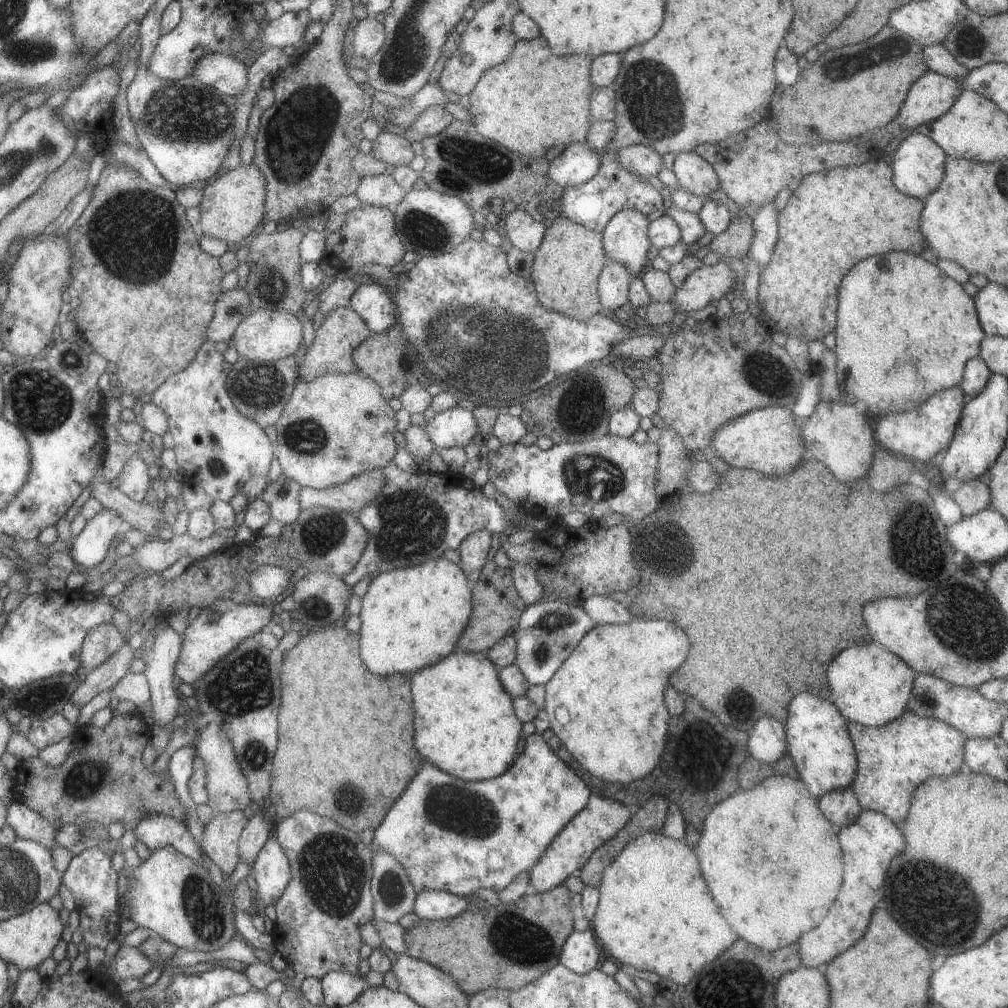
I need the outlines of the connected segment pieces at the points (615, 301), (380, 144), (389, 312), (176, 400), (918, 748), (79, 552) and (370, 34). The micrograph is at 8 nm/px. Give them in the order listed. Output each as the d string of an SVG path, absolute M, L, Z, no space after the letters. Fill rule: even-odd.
M607 261L598 276L598 299L603 313L611 315L617 308L626 308L628 286L632 276L628 269L618 262Z
M388 129L379 132L375 140L372 140L371 154L377 160L394 167L408 165L415 156L410 143L400 131Z
M358 276L348 306L361 317L371 333L381 332L397 322L396 306L389 291L365 276Z
M206 338L193 360L152 392L150 402L165 413L168 432L174 441L172 451L185 483L201 487L211 502L228 502L236 494L254 500L269 483L267 471L269 462L275 458L275 447L256 422L234 407L221 367L223 357L214 345Z
M909 710L880 727L846 724L857 759L851 789L862 809L884 814L897 826L908 815L913 790L926 778L955 775L964 769L965 738L946 722L918 717Z
M103 509L86 521L83 530L70 543L68 555L80 570L95 567L107 554L113 536L118 535L122 518L109 509Z
M373 16L352 23L352 47L357 57L369 60L384 43L384 26Z

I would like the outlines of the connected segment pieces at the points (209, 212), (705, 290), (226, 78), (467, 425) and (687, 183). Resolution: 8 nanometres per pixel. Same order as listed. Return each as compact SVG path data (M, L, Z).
M251 162L226 170L202 185L202 199L198 204L202 234L224 240L229 246L249 235L261 220L265 220L265 181L261 171Z
M719 261L714 265L703 265L688 274L671 300L677 311L698 311L709 302L718 301L726 292L733 291L736 276L728 265L727 261Z
M206 54L195 61L192 74L218 93L235 97L247 86L247 69L242 59L224 54Z
M458 406L434 413L432 419L423 424L423 427L436 450L464 447L469 442L481 439L472 412Z
M694 151L677 153L672 164L672 173L679 187L705 200L710 192L715 192L720 187L713 167Z

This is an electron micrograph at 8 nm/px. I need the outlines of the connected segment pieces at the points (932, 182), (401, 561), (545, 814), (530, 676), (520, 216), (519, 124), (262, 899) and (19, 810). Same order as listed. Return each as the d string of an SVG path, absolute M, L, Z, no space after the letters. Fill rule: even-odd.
M915 131L907 132L892 146L889 156L887 162L891 167L892 183L897 192L924 201L941 184L946 154L928 136Z
M393 461L382 469L384 485L373 502L355 513L363 525L368 539L359 560L342 577L352 587L362 577L370 579L382 572L414 567L443 556L445 551L455 550L472 532L486 530L491 534L508 534L521 530L516 521L505 518L503 510L494 499L487 499L479 488L463 474L433 473L421 468L409 474L401 471Z
M531 733L524 738L523 749L515 757L512 765L499 776L484 781L464 781L451 776L430 762L423 762L421 768L414 774L406 789L397 798L387 814L382 818L379 826L373 831L372 841L369 845L372 851L385 851L389 853L405 869L409 882L413 885L414 891L418 895L424 890L445 891L460 897L466 897L475 891L489 889L494 893L503 890L514 876L522 872L529 872L534 862L545 852L546 846L553 840L557 833L569 822L588 802L590 790L585 786L584 780L575 774L543 740L541 735Z
M547 597L538 603L525 607L518 622L518 629L512 634L516 640L514 664L523 673L530 685L544 685L553 673L571 654L584 634L596 624L588 617L579 603L565 603L557 597Z
M517 208L506 214L501 223L512 246L532 254L539 248L547 227L546 220L535 220Z
M539 36L537 38L527 40L517 40L514 44L514 49L510 56L504 63L494 66L493 69L487 69L481 78L477 81L477 84L473 87L473 90L468 94L469 106L467 107L469 114L471 115L471 121L476 126L477 132L485 137L491 139L497 144L505 147L507 150L513 151L521 156L529 157L543 157L548 148L553 146L563 146L562 144L570 145L576 142L583 142L586 140L588 128L592 122L589 114L589 93L593 90L594 85L590 79L590 64L592 63L592 57L588 54L572 54L572 55L554 55L547 44L545 38Z
M276 838L265 841L252 862L252 868L258 886L253 896L258 912L263 915L263 909L269 904L274 906L290 879L288 858Z
M3 799L6 808L6 823L16 838L27 839L50 850L54 843L55 829L40 814L19 801Z

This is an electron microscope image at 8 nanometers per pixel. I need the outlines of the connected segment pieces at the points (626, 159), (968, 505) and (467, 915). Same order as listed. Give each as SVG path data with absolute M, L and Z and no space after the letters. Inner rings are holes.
M645 145L620 147L617 160L625 170L642 178L655 177L664 167L661 155Z
M978 478L967 482L961 481L957 491L949 495L960 508L963 517L974 515L990 506L990 490Z
M561 884L540 894L531 891L531 896L525 894L514 903L499 903L484 909L473 908L470 904L462 913L446 920L419 919L414 927L404 929L406 954L445 972L468 996L487 987L510 991L520 989L559 964L563 943L574 931L570 897L571 893Z

